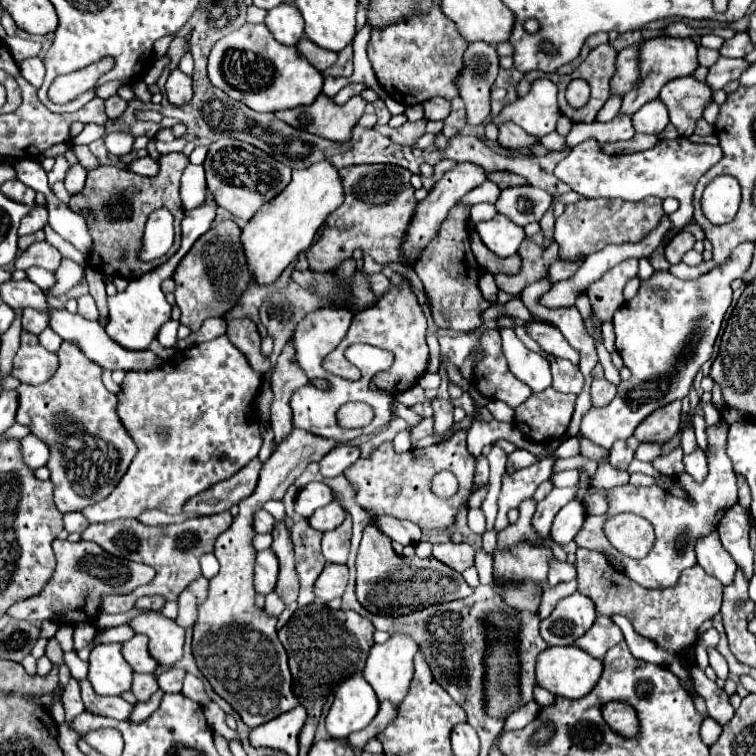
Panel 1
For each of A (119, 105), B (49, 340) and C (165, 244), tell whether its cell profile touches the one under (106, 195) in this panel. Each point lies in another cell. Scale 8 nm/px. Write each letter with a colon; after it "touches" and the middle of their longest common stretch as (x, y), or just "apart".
A: apart
B: apart
C: touches (143, 234)

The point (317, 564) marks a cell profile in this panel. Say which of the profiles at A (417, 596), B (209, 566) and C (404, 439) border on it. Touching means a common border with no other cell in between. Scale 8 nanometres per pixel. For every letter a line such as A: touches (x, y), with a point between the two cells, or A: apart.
A: apart
B: apart
C: apart

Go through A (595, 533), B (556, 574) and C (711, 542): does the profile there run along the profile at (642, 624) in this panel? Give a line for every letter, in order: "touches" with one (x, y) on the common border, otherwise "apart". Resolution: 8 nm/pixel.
A: touches (658, 588)
B: touches (575, 569)
C: touches (711, 574)

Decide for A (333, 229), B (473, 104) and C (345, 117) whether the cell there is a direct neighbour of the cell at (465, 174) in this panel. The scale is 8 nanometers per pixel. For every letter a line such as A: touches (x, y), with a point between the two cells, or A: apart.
A: touches (406, 233)
B: apart
C: apart

